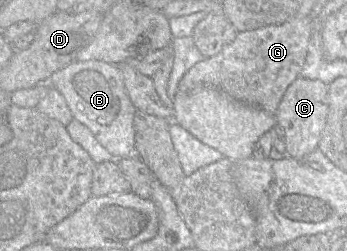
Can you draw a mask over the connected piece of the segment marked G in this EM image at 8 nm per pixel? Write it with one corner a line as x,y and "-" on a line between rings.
311,17
295,18
281,24
238,32
236,38
218,54
205,58
190,68
180,80
178,91
191,92
203,87
213,87
237,101
275,115
286,89
300,76
306,61
312,33
313,19

